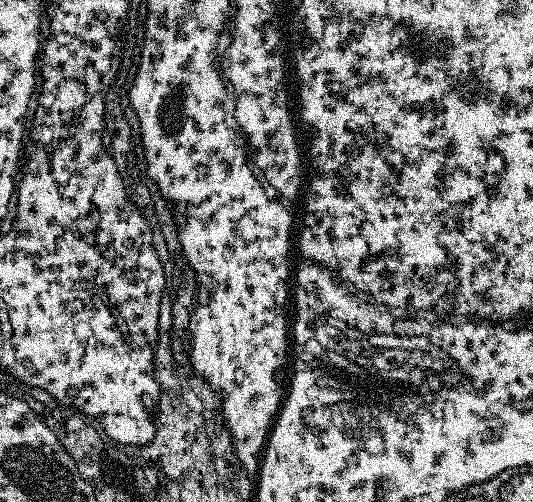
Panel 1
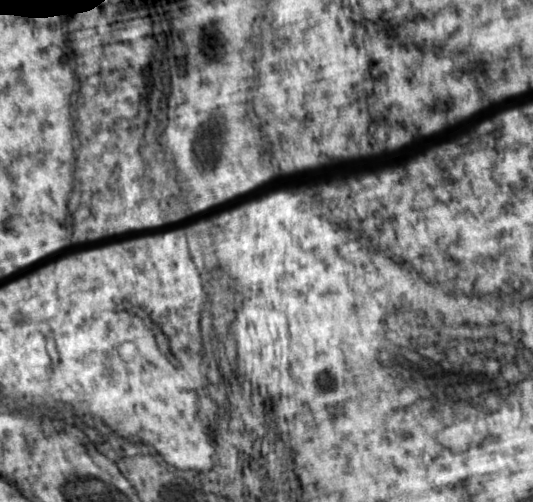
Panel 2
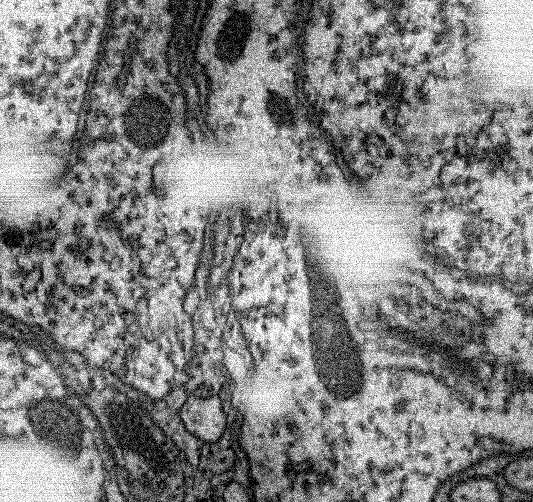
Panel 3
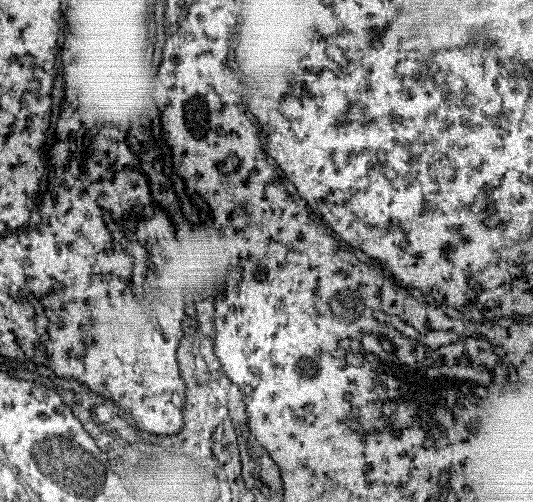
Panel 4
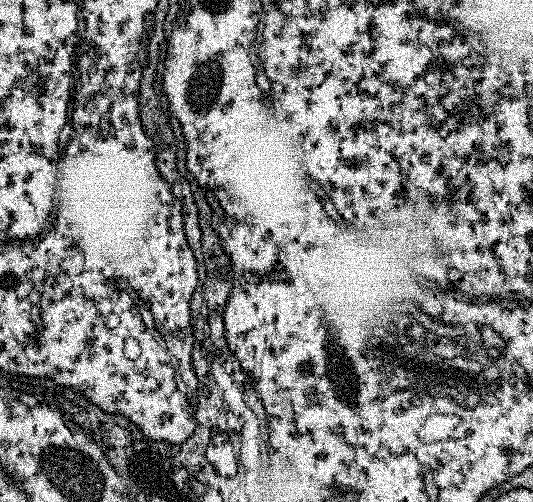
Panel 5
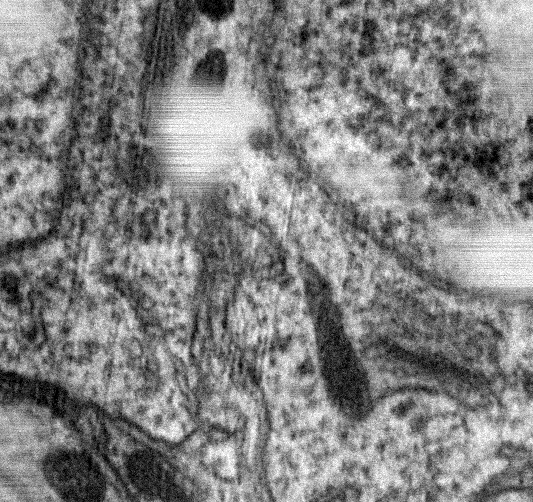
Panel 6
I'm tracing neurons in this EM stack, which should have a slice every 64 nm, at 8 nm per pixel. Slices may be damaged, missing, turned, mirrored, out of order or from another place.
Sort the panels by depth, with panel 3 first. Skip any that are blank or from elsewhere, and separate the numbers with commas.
3, 6, 5, 2, 1, 4

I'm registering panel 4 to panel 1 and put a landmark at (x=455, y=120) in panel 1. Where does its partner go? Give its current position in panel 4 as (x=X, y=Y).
(x=509, y=114)

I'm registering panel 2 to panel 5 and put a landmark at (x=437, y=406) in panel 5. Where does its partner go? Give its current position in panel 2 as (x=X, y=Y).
(x=459, y=411)

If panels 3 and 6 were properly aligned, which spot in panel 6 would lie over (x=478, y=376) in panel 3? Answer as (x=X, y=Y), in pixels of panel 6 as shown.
(x=491, y=387)

